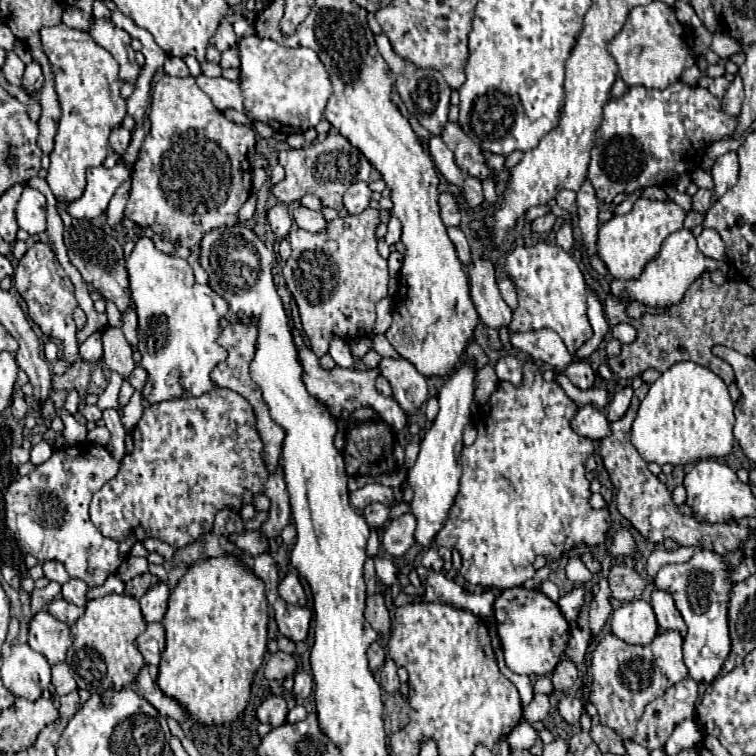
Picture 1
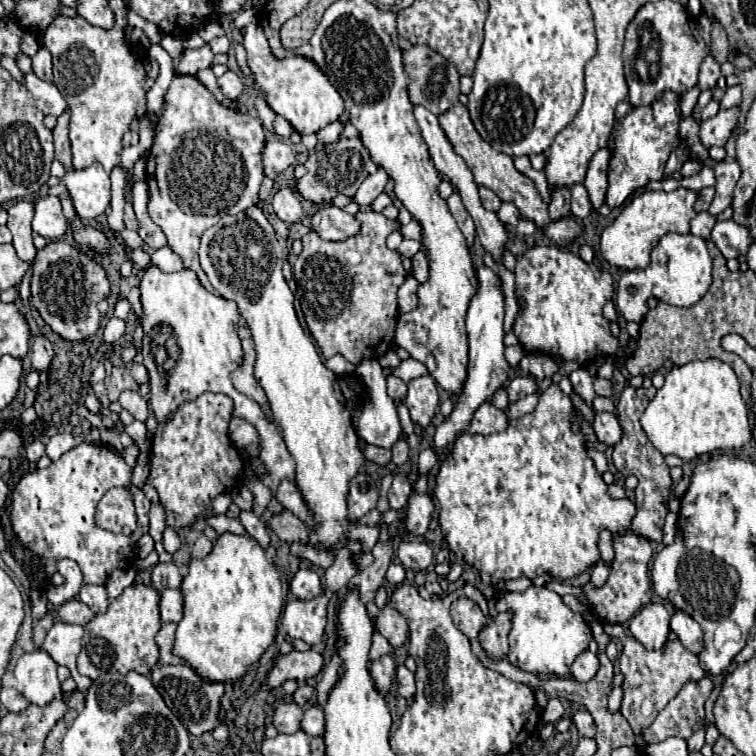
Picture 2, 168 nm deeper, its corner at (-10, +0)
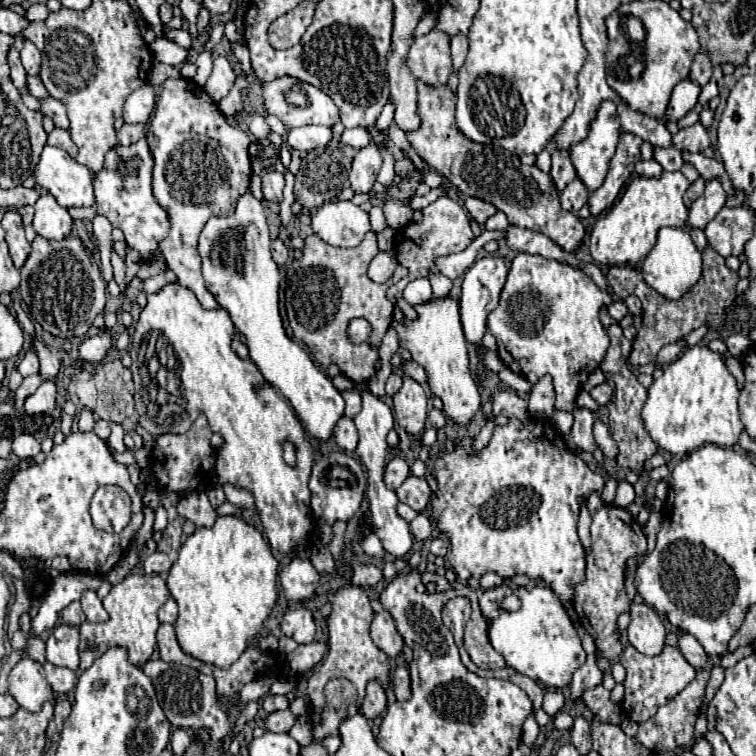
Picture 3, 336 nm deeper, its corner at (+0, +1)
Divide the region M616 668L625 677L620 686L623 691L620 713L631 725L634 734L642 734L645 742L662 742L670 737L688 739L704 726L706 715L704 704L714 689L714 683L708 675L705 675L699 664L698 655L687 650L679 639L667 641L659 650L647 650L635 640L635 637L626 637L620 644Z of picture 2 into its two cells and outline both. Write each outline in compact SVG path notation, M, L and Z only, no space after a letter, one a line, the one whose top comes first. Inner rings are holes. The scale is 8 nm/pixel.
M626 637L620 644L616 668L625 677L620 686L623 691L620 713L636 735L651 726L659 711L677 696L683 685L705 677L698 655L687 650L679 639L667 641L659 650L647 650L635 637Z
M708 675L683 685L677 696L659 711L651 726L643 731L645 742L662 742L670 737L690 738L704 726L704 704L713 689L714 683Z

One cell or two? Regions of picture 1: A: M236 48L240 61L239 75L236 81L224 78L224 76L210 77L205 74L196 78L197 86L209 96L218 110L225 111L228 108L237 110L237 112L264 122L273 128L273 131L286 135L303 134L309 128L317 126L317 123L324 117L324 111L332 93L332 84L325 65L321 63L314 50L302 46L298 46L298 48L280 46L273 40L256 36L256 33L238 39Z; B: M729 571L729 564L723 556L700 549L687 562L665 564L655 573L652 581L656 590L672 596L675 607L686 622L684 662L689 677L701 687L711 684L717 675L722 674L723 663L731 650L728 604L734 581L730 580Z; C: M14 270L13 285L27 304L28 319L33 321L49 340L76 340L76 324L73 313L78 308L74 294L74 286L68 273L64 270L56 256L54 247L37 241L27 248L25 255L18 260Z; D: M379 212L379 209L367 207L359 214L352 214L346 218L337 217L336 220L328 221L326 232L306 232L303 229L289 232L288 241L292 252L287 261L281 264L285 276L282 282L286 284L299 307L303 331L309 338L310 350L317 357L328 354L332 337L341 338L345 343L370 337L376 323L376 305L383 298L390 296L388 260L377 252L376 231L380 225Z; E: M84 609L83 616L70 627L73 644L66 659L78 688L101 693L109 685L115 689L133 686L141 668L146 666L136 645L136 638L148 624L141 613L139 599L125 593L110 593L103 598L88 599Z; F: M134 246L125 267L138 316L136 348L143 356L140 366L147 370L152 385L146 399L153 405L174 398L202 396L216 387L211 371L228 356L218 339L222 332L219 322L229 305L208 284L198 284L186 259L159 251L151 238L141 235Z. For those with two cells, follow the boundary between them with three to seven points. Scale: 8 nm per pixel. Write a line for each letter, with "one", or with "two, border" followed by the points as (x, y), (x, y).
A: two, border (237, 79), (243, 104), (248, 114)
B: one
C: one
D: one
E: one
F: one

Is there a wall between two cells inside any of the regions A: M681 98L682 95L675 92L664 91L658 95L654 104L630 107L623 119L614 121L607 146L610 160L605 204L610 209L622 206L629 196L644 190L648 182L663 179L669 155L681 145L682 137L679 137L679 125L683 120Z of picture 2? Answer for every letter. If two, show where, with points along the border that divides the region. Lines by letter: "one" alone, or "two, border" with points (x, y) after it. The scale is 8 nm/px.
A: one

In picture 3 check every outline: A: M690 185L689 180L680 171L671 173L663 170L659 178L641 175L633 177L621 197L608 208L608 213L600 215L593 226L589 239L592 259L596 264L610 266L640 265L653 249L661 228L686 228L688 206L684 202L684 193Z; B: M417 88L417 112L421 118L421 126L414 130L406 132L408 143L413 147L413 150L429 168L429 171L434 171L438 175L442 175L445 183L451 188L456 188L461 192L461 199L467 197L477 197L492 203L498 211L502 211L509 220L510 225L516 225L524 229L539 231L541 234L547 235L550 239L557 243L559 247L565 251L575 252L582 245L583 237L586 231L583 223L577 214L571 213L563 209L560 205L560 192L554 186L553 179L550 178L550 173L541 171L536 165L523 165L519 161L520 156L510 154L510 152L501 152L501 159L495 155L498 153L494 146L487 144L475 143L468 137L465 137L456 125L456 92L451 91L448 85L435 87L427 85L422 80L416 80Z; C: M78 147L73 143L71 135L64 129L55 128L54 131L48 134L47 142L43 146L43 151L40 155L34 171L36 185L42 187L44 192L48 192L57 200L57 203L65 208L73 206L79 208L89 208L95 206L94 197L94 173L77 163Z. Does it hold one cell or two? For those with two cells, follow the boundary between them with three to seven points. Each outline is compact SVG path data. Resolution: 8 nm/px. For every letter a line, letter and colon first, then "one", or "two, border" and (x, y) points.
A: one
B: one
C: two, border (45, 144), (63, 148), (75, 158)

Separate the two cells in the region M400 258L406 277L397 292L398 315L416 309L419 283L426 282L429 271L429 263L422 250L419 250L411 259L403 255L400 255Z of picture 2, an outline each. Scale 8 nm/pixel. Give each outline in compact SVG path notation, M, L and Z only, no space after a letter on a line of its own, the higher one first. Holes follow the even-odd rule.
M419 250L411 258L412 262L412 275L417 279L417 282L426 282L429 271L429 263L427 262L427 257L422 250Z
M400 255L403 269L406 271L406 277L398 288L397 299L398 299L398 315L411 312L416 309L418 303L417 289L419 282L412 275L412 262L411 259Z

